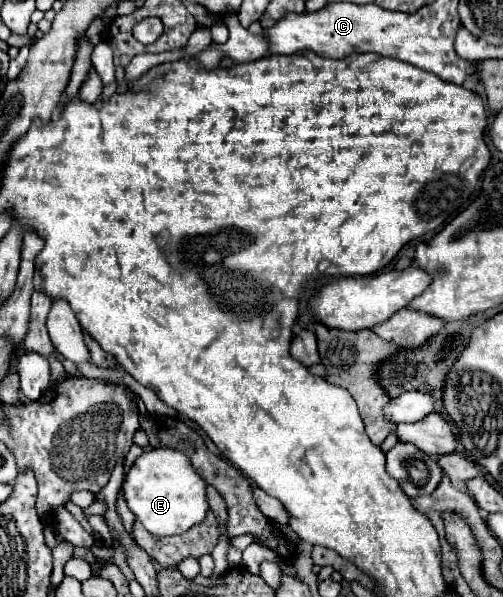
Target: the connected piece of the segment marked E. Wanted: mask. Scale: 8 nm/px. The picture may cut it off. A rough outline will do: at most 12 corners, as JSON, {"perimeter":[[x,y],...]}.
{"perimeter":[[172,447],[144,451],[122,485],[156,537],[210,509],[208,483]]}

